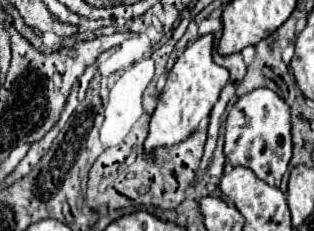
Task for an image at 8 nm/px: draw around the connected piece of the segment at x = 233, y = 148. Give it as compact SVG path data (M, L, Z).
M257 88L241 96L225 122L225 156L233 166L247 166L269 186L279 186L291 160L291 112L269 88Z

